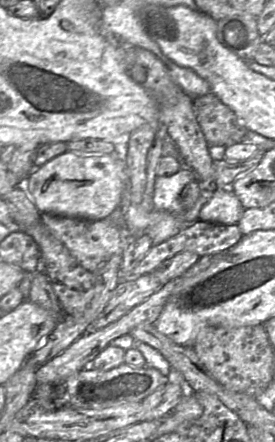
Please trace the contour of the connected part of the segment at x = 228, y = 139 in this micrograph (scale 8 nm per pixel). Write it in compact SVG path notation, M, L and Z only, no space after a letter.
M213 93L194 99L199 125L209 147L228 147L247 133L232 109Z

